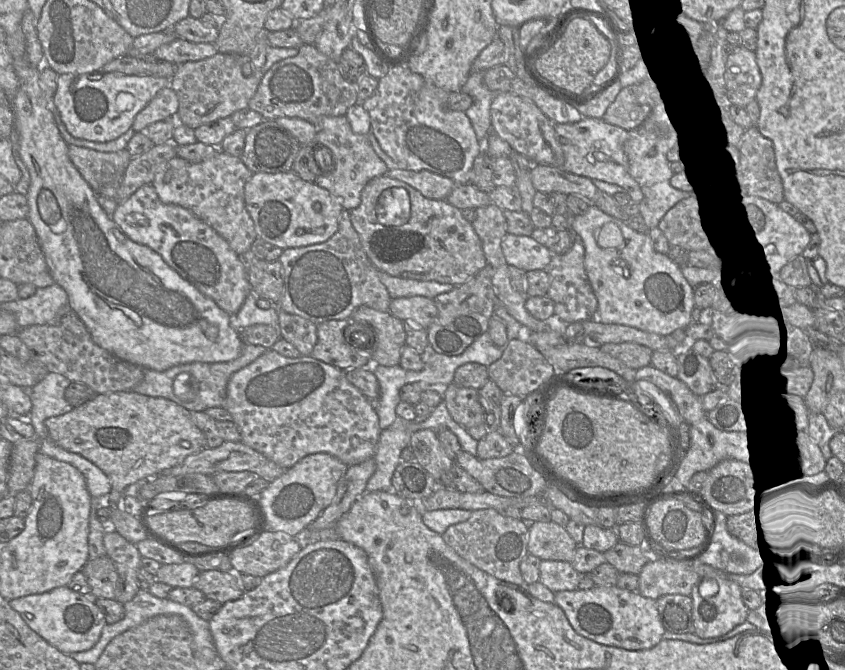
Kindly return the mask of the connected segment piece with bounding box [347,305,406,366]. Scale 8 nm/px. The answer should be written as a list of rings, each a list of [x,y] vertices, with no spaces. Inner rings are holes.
[[[368,306],[358,307],[349,318],[354,324],[361,323],[375,332],[374,352],[371,364],[395,366],[400,364],[401,353],[406,345],[404,322],[390,311],[381,312]]]

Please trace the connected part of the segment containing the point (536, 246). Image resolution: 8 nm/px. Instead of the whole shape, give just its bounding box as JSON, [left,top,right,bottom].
[501,234,554,271]

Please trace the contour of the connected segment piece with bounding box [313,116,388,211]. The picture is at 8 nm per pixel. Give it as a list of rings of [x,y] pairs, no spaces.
[[[326,116],[313,123],[316,126],[314,146],[325,150],[325,166],[332,162],[331,172],[321,172],[316,178],[318,186],[328,190],[345,210],[353,210],[361,202],[361,193],[365,185],[372,179],[386,175],[388,168],[374,151],[367,135],[352,131],[346,116]]]

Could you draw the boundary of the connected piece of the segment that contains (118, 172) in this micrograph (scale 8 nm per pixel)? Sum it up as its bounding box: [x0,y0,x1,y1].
[68,145,132,193]

